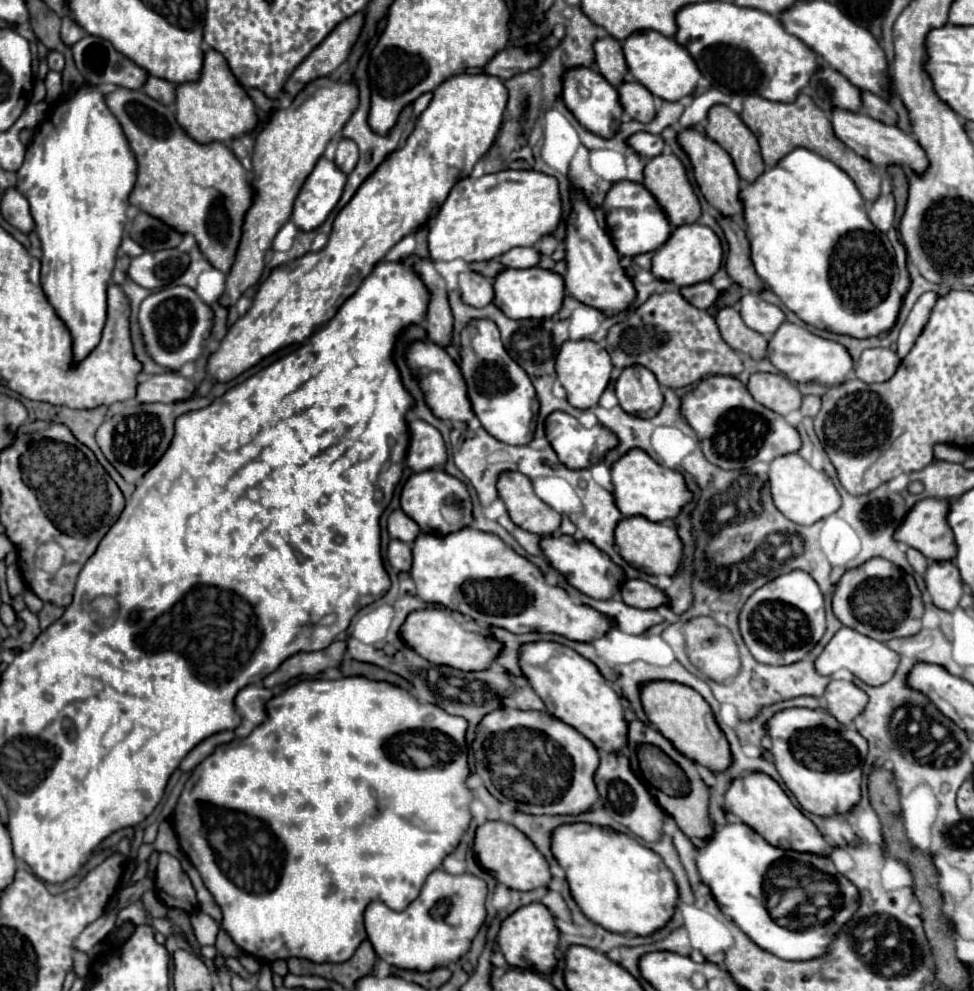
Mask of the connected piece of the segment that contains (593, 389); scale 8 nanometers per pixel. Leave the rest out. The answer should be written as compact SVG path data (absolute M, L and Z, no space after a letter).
M588 339L566 341L556 357L558 381L568 393L568 403L578 409L590 409L598 405L598 399L610 381L610 373L612 373L610 355L596 341L588 341Z

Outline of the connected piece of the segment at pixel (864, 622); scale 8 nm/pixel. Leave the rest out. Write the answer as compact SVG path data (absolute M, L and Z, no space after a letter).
M874 557L842 575L834 591L832 609L842 625L878 641L910 637L922 629L920 619L924 613L924 603L914 577L882 557Z

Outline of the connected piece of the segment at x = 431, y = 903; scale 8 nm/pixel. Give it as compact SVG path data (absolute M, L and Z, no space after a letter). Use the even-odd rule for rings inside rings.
M436 869L428 875L420 895L404 911L392 911L382 901L372 901L366 907L364 925L368 939L376 955L398 969L428 973L440 967L448 967L468 953L472 939L482 927L486 919L486 895L488 887L480 877L472 873L450 875L444 869ZM440 901L450 903L450 909L444 917L430 913Z

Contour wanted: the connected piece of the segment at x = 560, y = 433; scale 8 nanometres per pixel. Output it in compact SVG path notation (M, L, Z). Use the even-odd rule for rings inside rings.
M554 411L550 415L550 419L546 419L546 437L552 445L552 449L556 451L558 459L562 459L562 463L568 469L586 469L592 467L596 463L600 463L606 457L606 451L614 449L620 441L618 437L610 431L610 429L602 429L602 425L594 425L592 429L586 429L578 423L576 417L564 413L564 411Z

